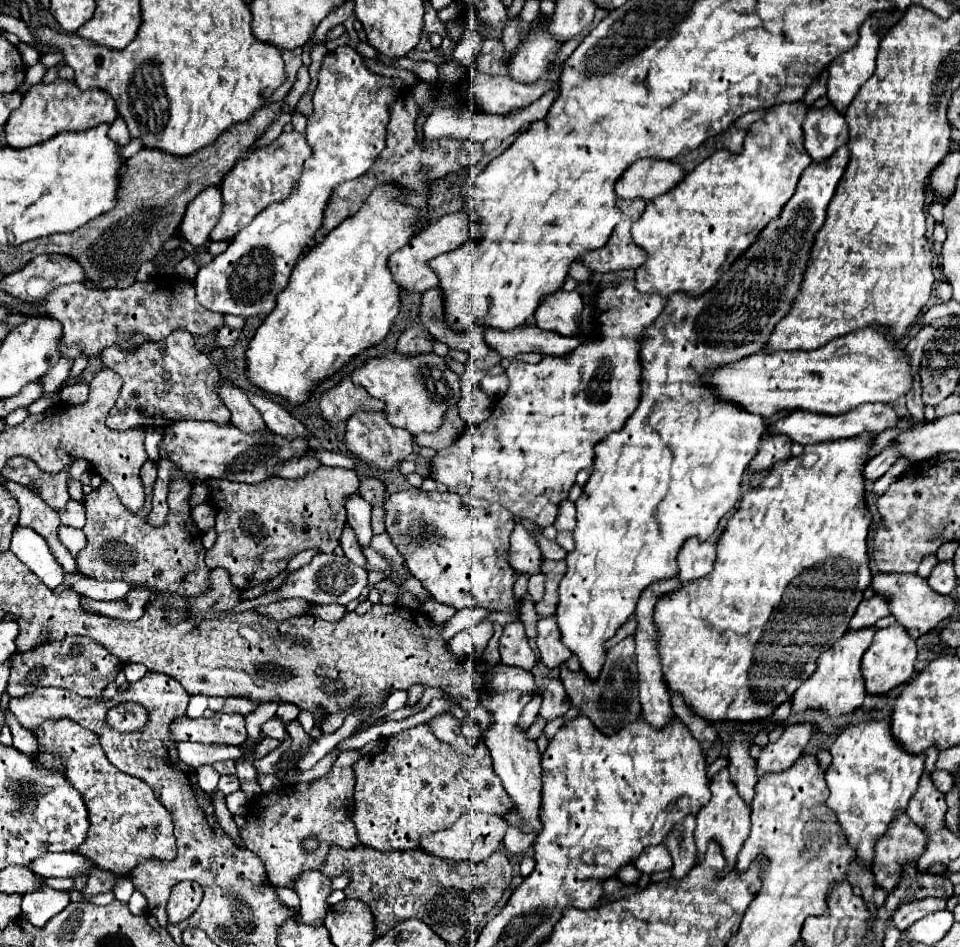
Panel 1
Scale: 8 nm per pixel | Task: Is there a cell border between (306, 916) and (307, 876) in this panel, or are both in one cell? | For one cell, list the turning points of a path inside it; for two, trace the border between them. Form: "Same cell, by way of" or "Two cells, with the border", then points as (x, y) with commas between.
Same cell, by way of (309, 896)

